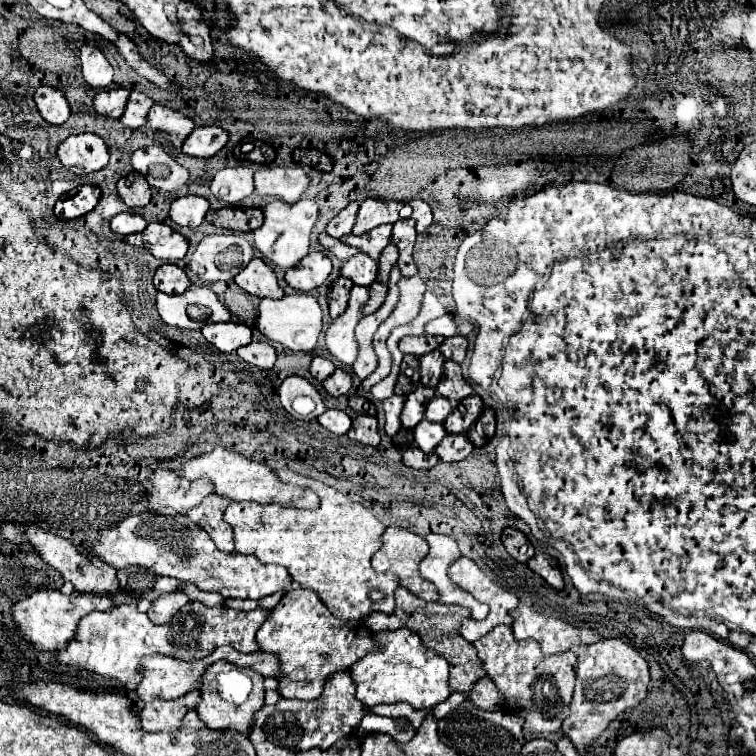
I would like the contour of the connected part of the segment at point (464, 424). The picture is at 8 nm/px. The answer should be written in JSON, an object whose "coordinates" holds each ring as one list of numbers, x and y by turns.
{"coordinates":[[454,410,444,421,444,427,448,434,460,434,465,433,474,421,470,419,462,418,458,410]]}

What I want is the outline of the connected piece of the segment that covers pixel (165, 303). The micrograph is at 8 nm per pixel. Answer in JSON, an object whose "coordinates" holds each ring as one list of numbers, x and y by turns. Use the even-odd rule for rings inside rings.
{"coordinates":[[209,287,187,289,181,295,157,293,155,305,163,323,181,329,201,329,207,323,225,323,231,317]]}

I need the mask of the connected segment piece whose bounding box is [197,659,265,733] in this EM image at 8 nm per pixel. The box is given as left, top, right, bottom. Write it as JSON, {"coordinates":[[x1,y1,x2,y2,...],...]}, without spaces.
{"coordinates":[[223,659,215,661,213,665,209,665,209,667,205,669,205,673,203,673,203,677,201,677,201,685,199,685,201,701,199,701,199,705,197,705,197,713,199,713,199,719,201,719,209,729,235,729,235,731,239,731,239,733,247,733,249,727,251,727,253,713,263,705,263,693,265,693,265,689,263,689,263,677,261,677,257,671,253,671,253,669,247,667,247,669,245,669,245,675,253,679,253,691,249,693,249,697,247,697,245,703,235,705,235,703,229,703,229,701,225,701,225,699,221,699,219,693,215,691,215,675,217,675,219,671,229,671,229,669,237,669,237,667,231,665,231,663,227,663,227,661,223,661]]}

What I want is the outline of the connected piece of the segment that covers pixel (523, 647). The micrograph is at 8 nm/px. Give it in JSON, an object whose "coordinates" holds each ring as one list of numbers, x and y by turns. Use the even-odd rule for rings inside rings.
{"coordinates":[[507,625,495,627,473,645,479,653,479,659,483,661,487,677,495,683,503,697,503,707,507,711,519,711,525,717,525,731,541,735,559,733,563,719,569,715,569,703,575,683,575,655,567,651,547,657,541,653,537,641,517,641,511,633,511,627]]}

